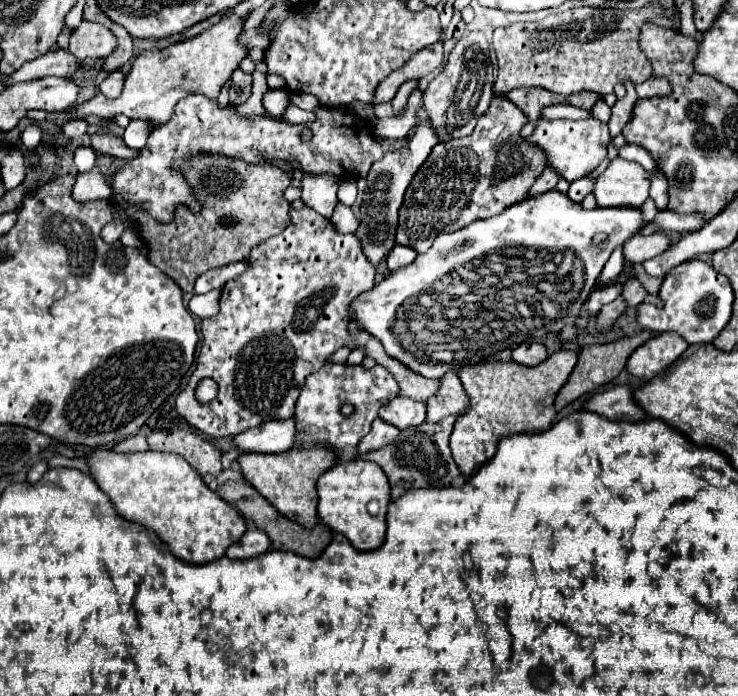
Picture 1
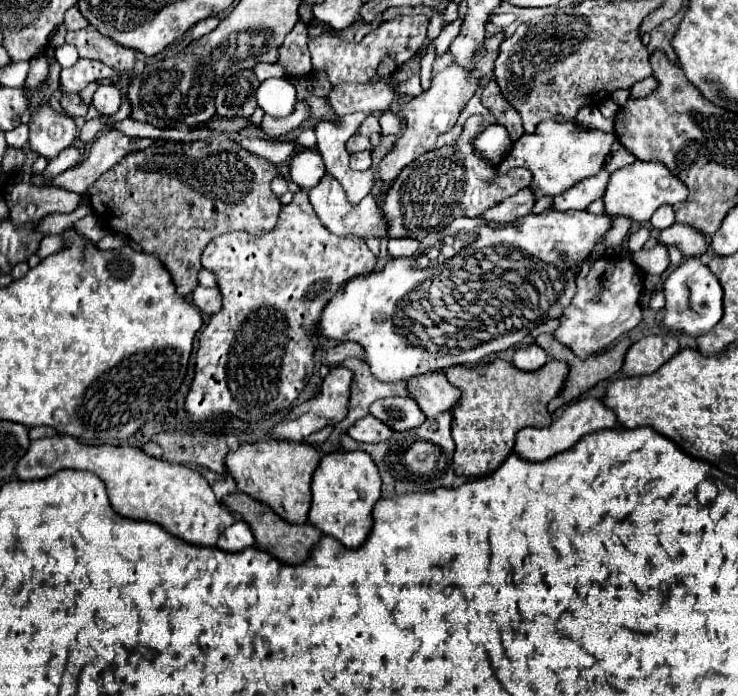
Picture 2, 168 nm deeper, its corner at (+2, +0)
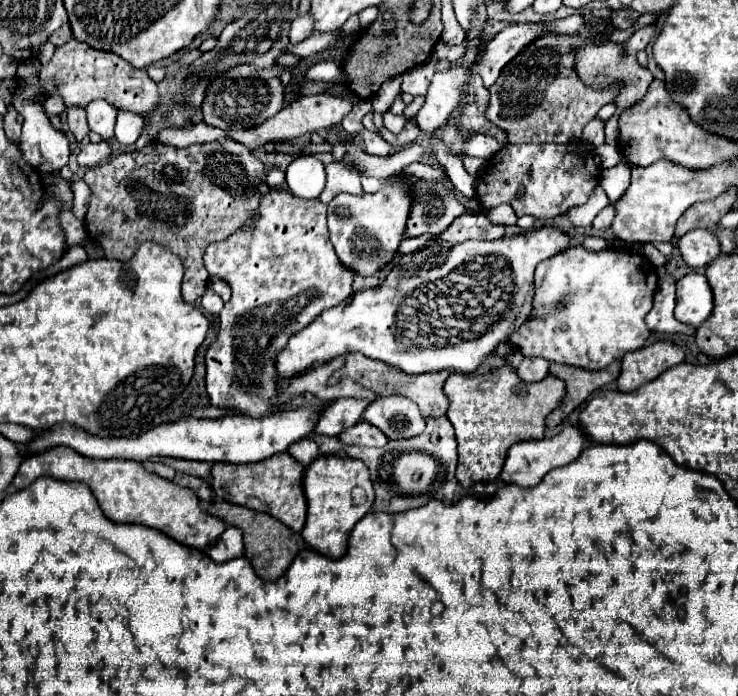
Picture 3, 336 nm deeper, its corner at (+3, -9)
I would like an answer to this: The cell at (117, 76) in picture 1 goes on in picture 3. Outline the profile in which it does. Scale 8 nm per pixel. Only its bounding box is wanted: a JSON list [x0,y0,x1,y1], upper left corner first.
[86,99,118,139]

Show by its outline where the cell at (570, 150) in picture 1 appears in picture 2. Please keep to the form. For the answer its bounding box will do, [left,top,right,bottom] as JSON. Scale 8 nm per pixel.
[497,120,615,198]

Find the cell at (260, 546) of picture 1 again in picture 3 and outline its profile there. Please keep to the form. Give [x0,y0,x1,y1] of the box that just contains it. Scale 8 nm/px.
[206,525,244,563]

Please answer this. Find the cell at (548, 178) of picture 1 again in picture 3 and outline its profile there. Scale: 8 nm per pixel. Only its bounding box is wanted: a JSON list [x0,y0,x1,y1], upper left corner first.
[444,213,506,245]

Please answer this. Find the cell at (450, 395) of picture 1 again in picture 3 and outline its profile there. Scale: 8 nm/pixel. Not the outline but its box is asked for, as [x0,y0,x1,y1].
[332,353,450,417]

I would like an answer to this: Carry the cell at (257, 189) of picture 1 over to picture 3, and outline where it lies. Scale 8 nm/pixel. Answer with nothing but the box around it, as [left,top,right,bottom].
[84,141,266,303]

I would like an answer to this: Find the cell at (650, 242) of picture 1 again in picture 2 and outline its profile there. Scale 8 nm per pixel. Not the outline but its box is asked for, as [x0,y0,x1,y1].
[661,224,707,256]

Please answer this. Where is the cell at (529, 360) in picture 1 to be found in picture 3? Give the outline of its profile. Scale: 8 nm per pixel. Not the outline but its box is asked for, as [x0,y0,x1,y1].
[516,357,548,381]

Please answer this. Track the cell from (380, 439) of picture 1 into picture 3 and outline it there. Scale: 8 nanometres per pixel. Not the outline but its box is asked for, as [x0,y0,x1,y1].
[338,421,388,447]

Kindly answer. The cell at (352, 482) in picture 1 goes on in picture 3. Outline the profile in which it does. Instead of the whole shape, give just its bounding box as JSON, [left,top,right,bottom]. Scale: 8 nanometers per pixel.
[302,455,374,559]

